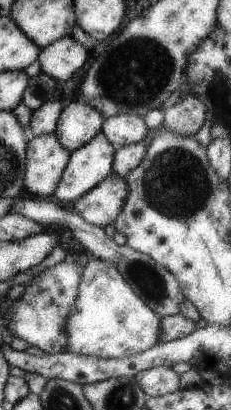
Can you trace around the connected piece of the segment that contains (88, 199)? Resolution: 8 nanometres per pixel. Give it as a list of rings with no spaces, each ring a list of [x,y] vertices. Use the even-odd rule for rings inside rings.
[[[115,173],[108,174],[96,187],[73,202],[73,212],[87,224],[103,228],[117,218],[126,194],[124,178]]]

